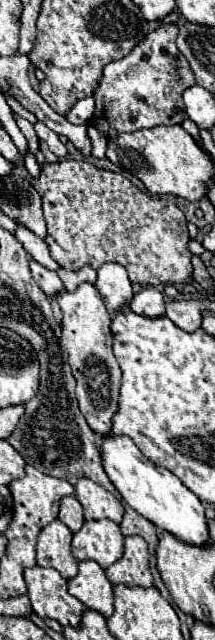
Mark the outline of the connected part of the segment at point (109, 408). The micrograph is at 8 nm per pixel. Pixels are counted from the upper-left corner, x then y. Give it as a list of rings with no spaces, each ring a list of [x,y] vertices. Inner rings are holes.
[[[81,284],[75,292],[63,290],[53,298],[63,310],[61,348],[69,354],[69,366],[77,380],[77,402],[89,428],[97,434],[111,434],[111,418],[119,410],[121,370],[113,354],[111,318],[93,284]]]

